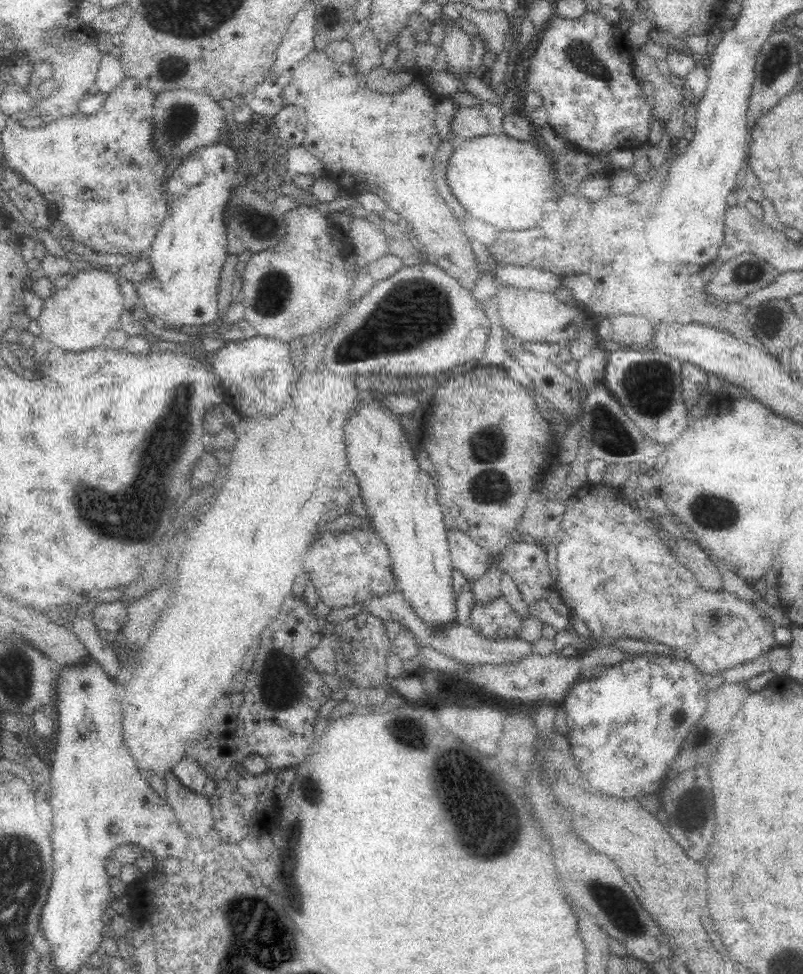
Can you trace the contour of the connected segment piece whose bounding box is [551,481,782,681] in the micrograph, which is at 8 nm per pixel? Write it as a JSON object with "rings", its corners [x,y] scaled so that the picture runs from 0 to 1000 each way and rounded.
{"rings":[[[733,494],[727,496],[711,510],[704,514],[704,526],[697,539],[697,544],[692,546],[691,552],[686,554],[695,565],[692,573],[692,583],[695,586],[695,593],[691,600],[691,605],[695,607],[697,614],[702,620],[709,624],[710,628],[717,630],[724,634],[729,642],[735,647],[735,651],[742,657],[763,658],[767,655],[792,655],[800,659],[811,659],[817,661],[827,661],[833,667],[842,667],[849,671],[857,671],[854,676],[862,680],[867,687],[872,688],[885,699],[892,699],[897,690],[927,683],[928,681],[943,678],[946,682],[953,677],[954,671],[958,670],[966,663],[974,663],[966,659],[965,649],[966,646],[959,633],[946,627],[940,620],[922,616],[917,611],[909,610],[907,607],[879,607],[873,604],[866,594],[862,586],[854,581],[847,581],[842,577],[842,573],[832,567],[832,563],[827,561],[827,556],[819,552],[817,546],[812,546],[800,532],[795,530],[792,521],[788,521],[777,511],[773,502],[765,501],[763,499],[751,496],[738,497]]]}

